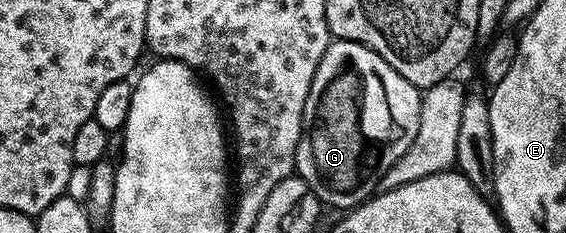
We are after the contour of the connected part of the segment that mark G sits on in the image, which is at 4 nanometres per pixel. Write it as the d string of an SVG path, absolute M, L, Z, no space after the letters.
M332 40L331 44L327 46L325 55L321 55L321 63L317 63L317 71L313 75L309 95L305 99L303 130L301 139L297 143L297 155L295 156L295 173L301 179L305 179L305 183L309 183L309 187L318 195L324 206L336 205L337 208L343 209L339 211L350 211L355 206L362 205L378 190L379 181L385 175L385 171L389 171L389 167L393 167L393 163L397 163L397 159L401 159L401 155L405 155L405 151L409 151L409 143L413 143L413 135L417 135L420 115L420 90L416 89L413 83L409 83L409 79L402 77L396 69L389 67L389 63L385 63L385 59L381 59L381 55L377 51L365 47L360 41Z

